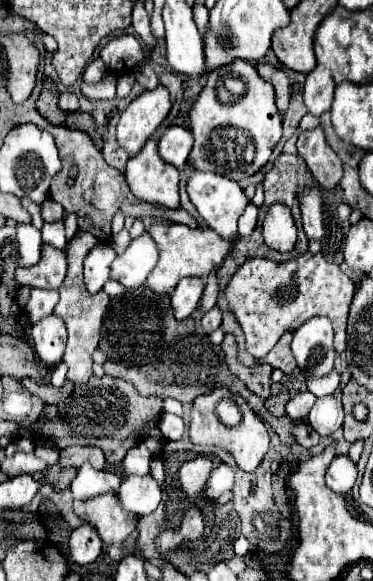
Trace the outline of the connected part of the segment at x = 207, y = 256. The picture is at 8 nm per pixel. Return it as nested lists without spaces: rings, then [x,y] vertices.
[[[156,223],[150,227],[152,239],[160,247],[160,259],[154,267],[154,271],[146,279],[146,287],[150,287],[156,293],[170,293],[174,291],[176,283],[182,277],[200,277],[206,279],[212,269],[218,269],[230,255],[234,247],[234,239],[222,239],[216,231],[210,227],[186,227],[186,225],[164,225]]]

